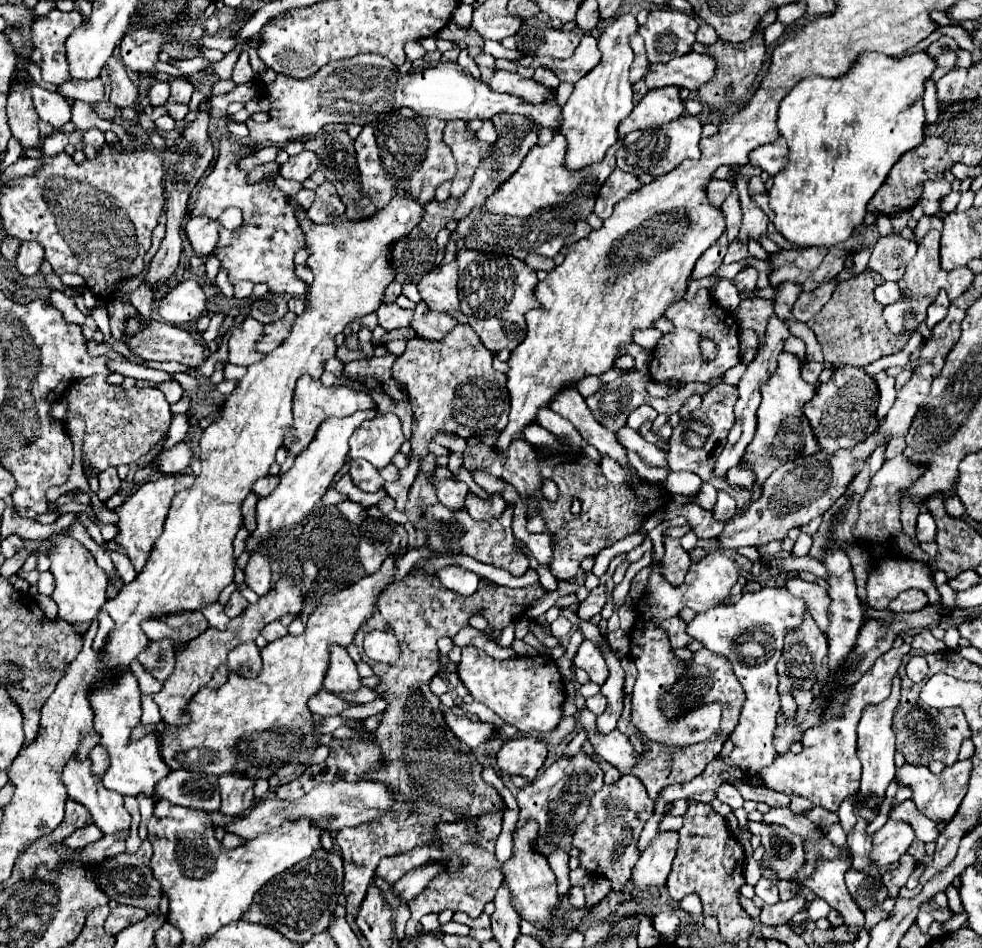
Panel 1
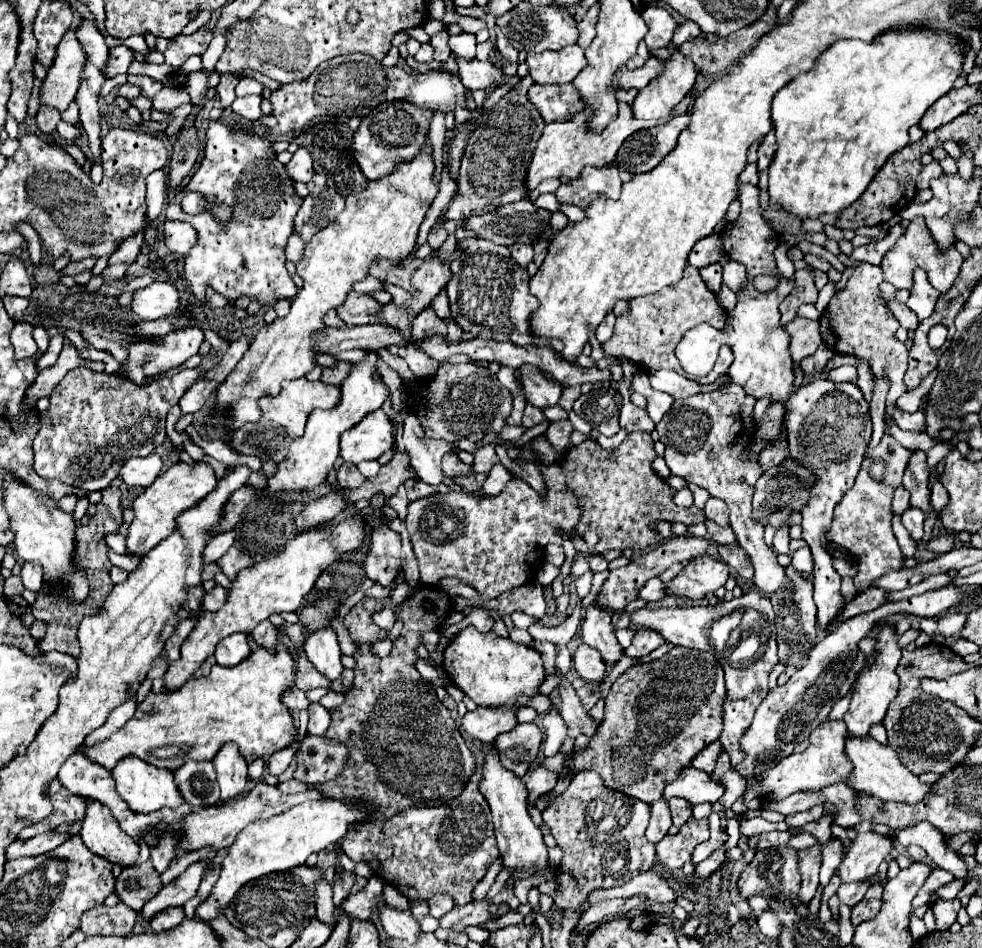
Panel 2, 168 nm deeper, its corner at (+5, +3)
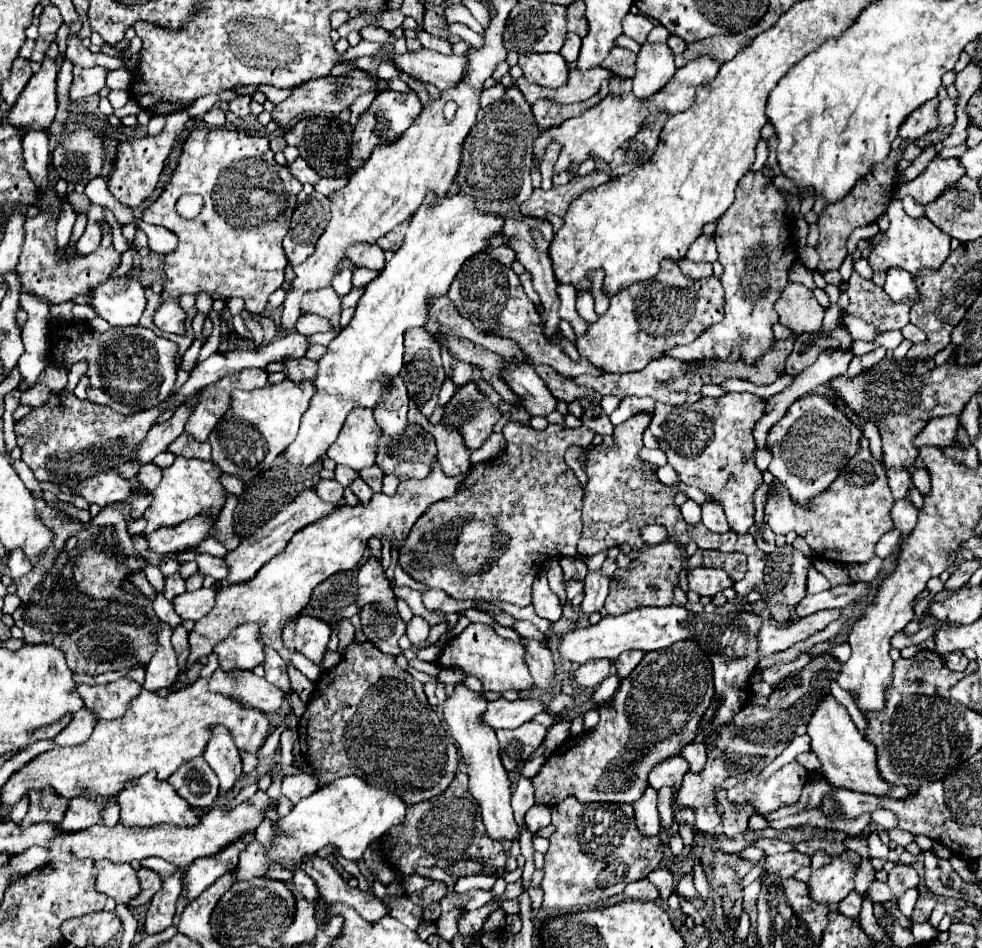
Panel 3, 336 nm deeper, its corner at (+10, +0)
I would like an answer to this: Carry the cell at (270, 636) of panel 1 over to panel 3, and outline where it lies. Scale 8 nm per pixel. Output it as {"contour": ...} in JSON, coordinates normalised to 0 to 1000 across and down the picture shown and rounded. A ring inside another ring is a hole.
{"contour":[[[270,685],[270,716],[280,723],[282,727],[286,727],[288,731],[292,731],[296,725],[294,725],[294,712],[292,712],[292,706],[290,706],[290,697],[284,693],[282,687],[278,685]]]}

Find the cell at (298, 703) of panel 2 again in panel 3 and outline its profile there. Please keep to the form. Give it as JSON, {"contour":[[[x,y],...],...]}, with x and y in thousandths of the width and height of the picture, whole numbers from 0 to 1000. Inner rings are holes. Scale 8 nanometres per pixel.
{"contour":[[[221,706],[213,716],[213,729],[227,731],[229,735],[241,737],[247,746],[260,746],[268,752],[280,752],[286,746],[290,733],[284,727],[274,725],[268,714],[258,712],[258,708],[249,706]]]}

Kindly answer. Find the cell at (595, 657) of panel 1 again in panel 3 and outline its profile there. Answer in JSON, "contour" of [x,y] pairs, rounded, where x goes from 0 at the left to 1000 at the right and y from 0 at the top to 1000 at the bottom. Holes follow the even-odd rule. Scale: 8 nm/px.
{"contour":[[[604,695],[596,701],[592,701],[586,710],[586,718],[592,725],[606,725],[610,723],[618,712],[622,710],[622,697],[620,695]]]}

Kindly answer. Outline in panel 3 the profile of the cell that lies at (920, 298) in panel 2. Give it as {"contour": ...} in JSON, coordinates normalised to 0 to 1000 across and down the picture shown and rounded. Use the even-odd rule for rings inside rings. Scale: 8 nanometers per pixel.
{"contour":[[[907,282],[907,286],[901,292],[901,301],[899,307],[909,315],[909,318],[918,318],[918,315],[926,315],[928,320],[934,318],[934,303],[930,299],[930,290],[926,290],[926,286],[918,286],[918,282]]]}

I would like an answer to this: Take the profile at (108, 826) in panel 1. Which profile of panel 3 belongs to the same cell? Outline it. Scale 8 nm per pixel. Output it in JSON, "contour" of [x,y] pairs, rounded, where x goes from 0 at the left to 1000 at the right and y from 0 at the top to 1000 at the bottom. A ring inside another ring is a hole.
{"contour":[[[97,908],[97,917],[101,919],[97,938],[109,946],[115,946],[117,953],[131,957],[131,950],[142,944],[142,927],[131,910]]]}

